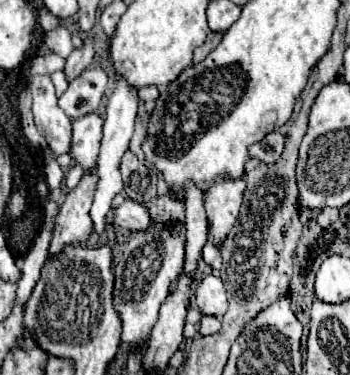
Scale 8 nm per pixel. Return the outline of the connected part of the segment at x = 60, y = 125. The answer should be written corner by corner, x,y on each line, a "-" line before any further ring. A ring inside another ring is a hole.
36,75
28,83
32,97
34,97
34,121
38,131
44,135
50,149
60,155
68,153
70,139
72,139
72,121
70,117
58,107
58,99
54,95
54,85
50,77

